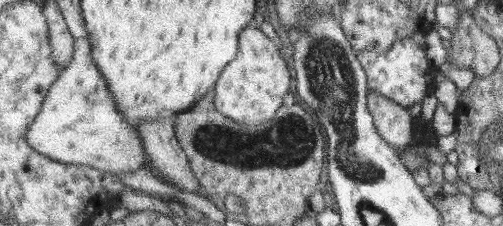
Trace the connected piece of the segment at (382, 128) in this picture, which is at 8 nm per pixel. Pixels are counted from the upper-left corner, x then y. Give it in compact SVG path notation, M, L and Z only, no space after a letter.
M370 89L369 109L374 115L378 132L395 148L411 147L416 119L410 116L410 110L398 102L382 96L378 90Z

